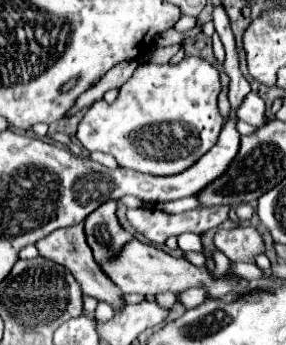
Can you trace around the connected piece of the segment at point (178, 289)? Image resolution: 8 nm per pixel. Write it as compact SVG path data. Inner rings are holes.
M132 239L130 243L126 243L126 249L120 253L118 259L114 259L114 263L102 263L102 269L122 289L122 293L138 293L144 297L166 293L166 291L180 295L190 287L202 287L210 299L218 299L228 293L234 293L234 289L240 281L240 277L228 275L228 273L222 277L214 277L214 273L208 271L206 267L196 267L186 259L172 257L164 249L160 249L152 243L138 241L138 239Z

